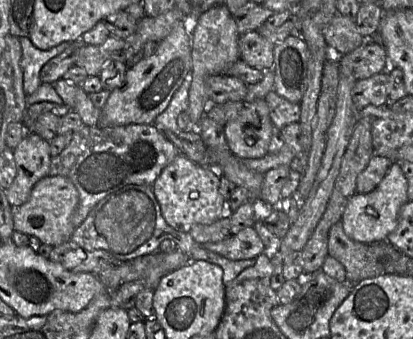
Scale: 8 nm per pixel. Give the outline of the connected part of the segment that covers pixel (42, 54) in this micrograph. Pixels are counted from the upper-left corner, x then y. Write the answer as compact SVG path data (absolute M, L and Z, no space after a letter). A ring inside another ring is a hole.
M20 37L22 57L20 66L23 72L23 89L26 95L34 93L40 84L40 72L52 58L60 55L71 42L62 42L48 50L40 50L34 46L29 37Z

